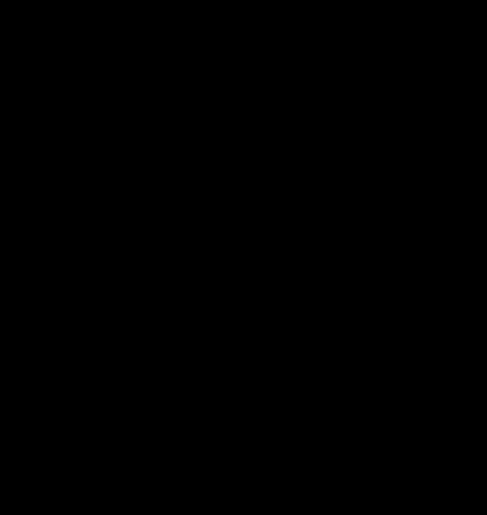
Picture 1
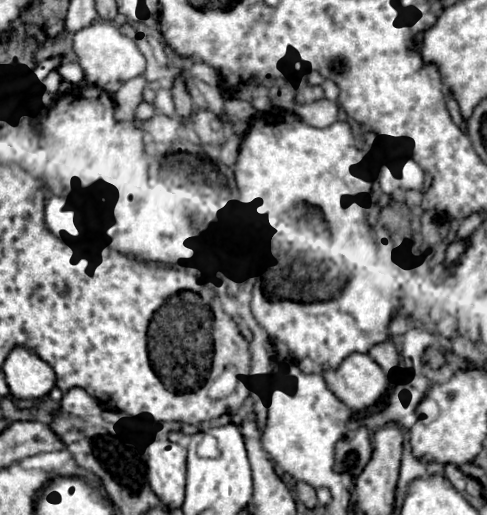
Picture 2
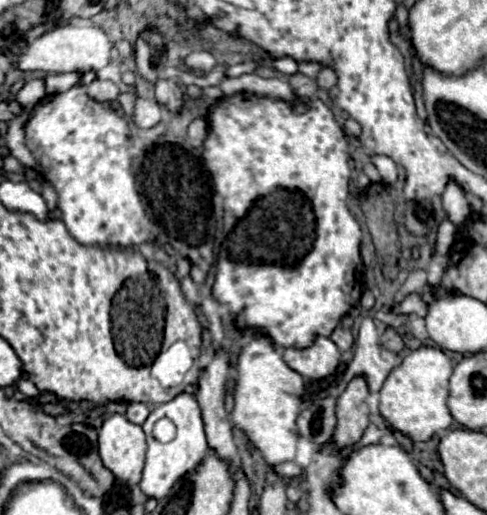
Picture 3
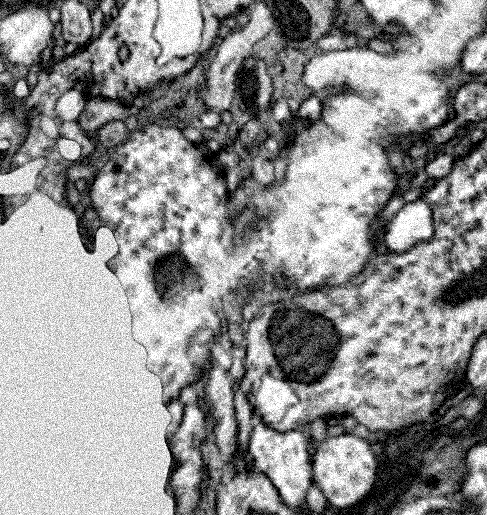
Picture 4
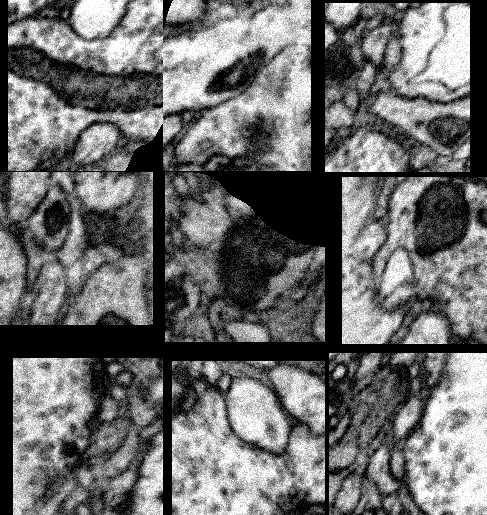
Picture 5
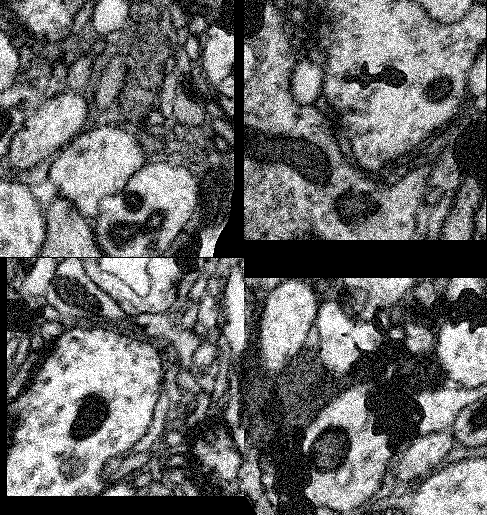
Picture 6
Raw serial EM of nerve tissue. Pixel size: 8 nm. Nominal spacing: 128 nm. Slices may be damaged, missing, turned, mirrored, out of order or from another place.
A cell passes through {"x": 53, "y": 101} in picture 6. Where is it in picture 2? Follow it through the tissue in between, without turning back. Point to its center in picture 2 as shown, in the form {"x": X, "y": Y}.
{"x": 375, "y": 487}

